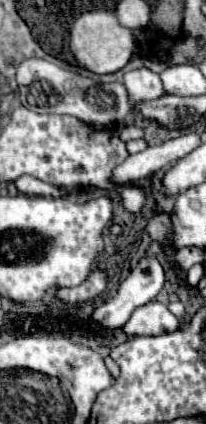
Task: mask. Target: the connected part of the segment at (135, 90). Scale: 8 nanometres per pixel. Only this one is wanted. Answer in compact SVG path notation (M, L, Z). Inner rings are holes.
M146 67L128 71L124 75L124 87L128 89L130 101L134 101L134 103L136 101L152 101L152 99L158 99L164 95L158 73L150 71Z

